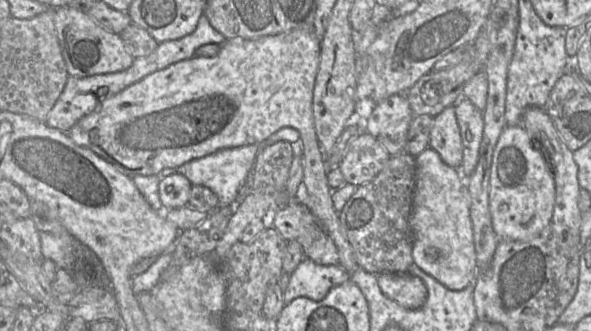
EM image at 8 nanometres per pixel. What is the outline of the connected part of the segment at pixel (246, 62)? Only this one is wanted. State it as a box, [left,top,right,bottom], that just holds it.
[68,30,359,273]

